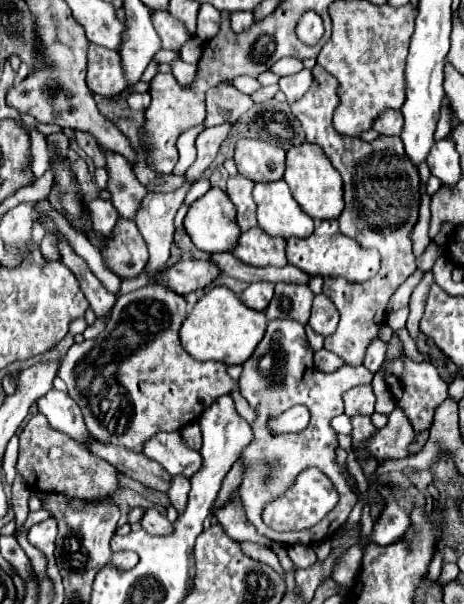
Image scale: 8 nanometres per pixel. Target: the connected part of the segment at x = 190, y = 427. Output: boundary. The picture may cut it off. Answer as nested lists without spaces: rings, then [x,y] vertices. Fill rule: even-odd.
[[[189,422],[185,424],[183,428],[179,428],[179,434],[181,438],[185,440],[185,444],[191,448],[191,450],[199,450],[201,448],[201,428],[197,422]]]

